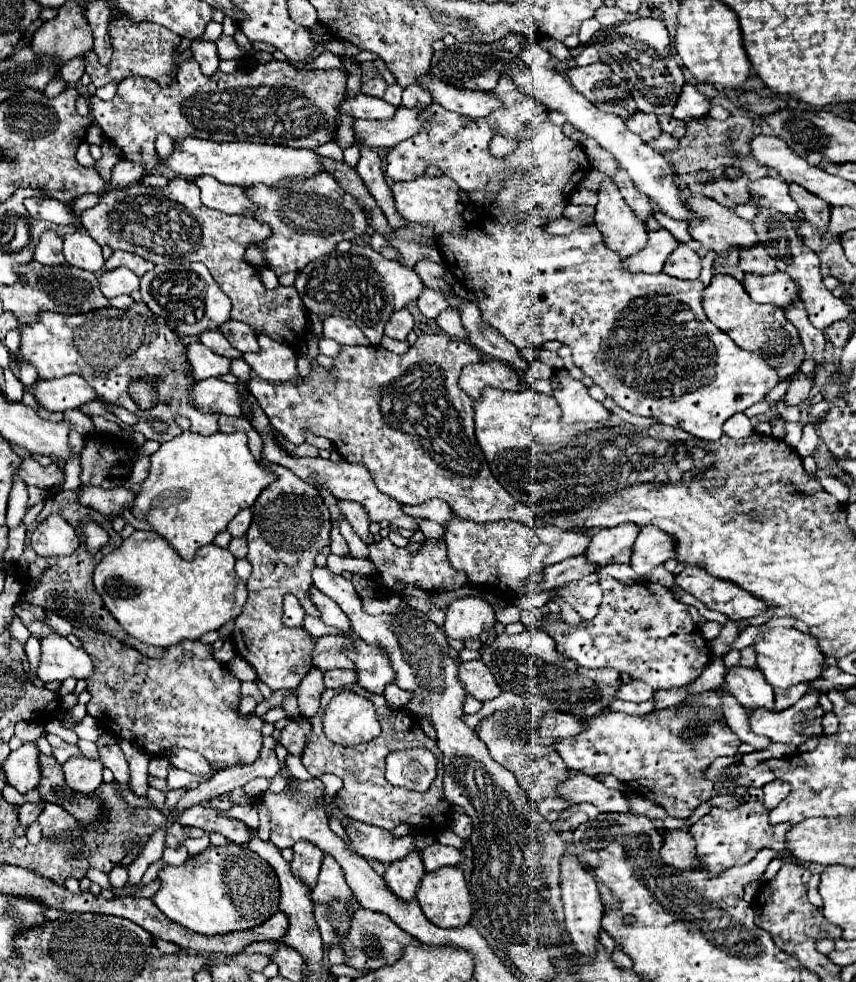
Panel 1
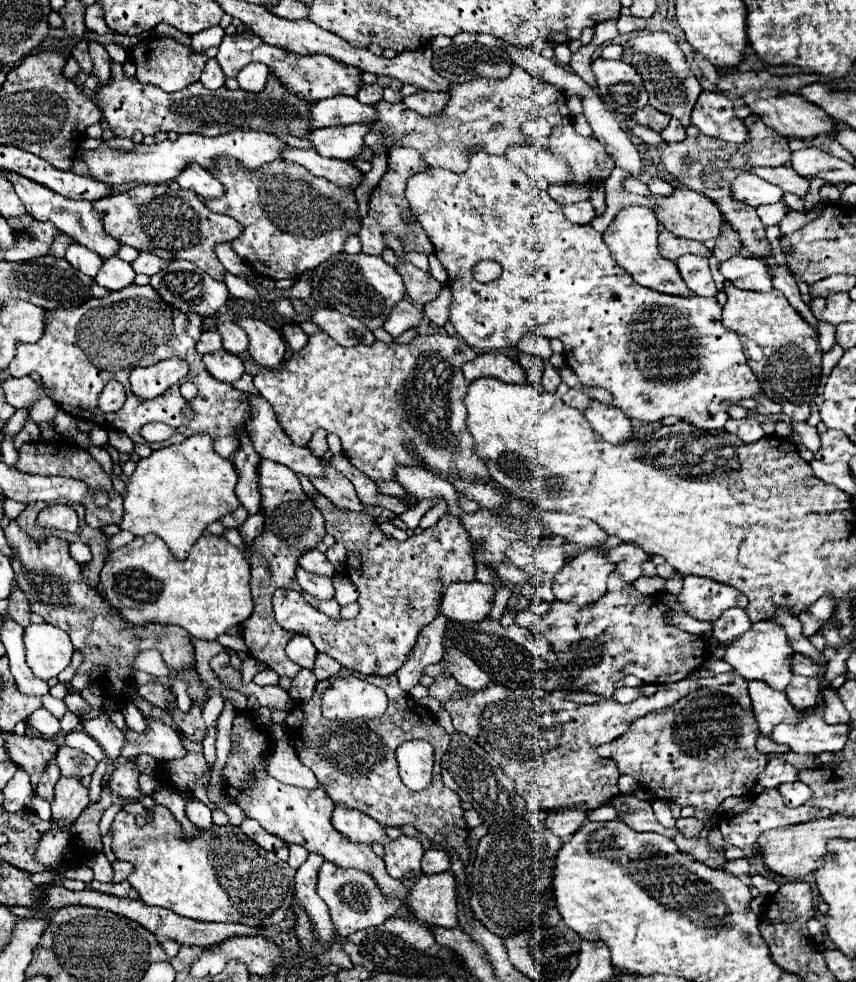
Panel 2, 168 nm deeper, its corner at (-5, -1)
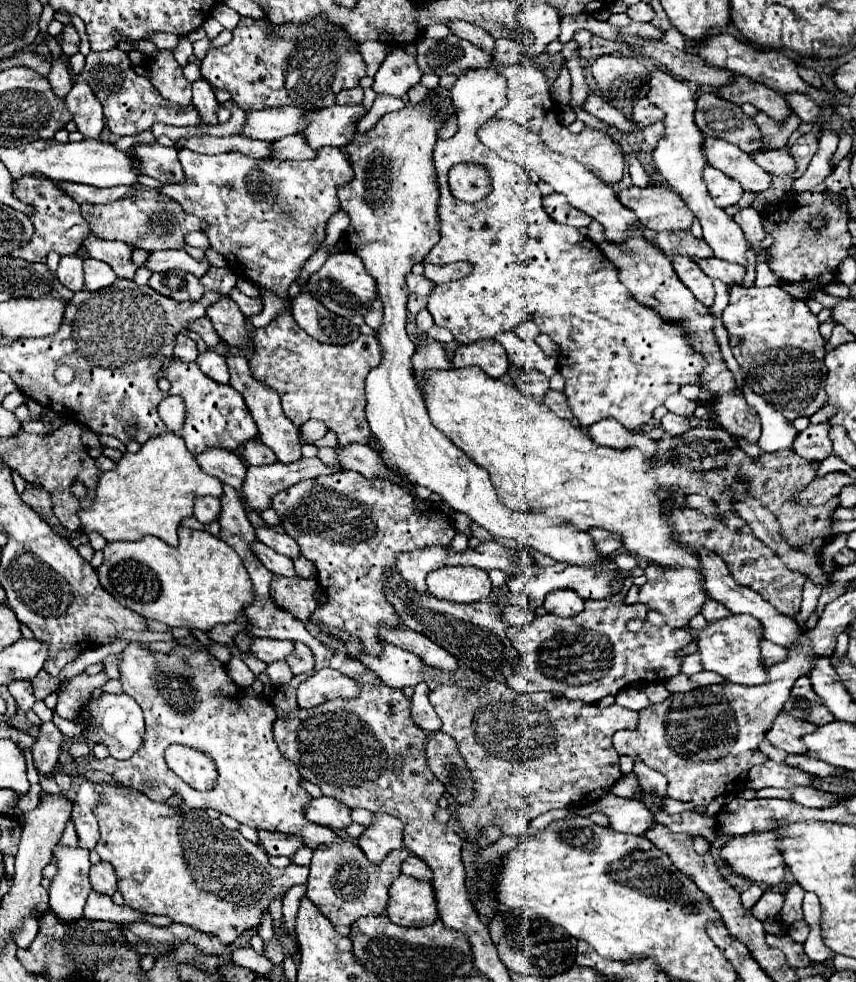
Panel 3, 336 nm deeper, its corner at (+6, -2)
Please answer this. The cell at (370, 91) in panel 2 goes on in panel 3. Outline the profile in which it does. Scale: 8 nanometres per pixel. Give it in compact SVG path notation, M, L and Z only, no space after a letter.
M357 86L353 90L341 90L337 94L337 104L361 104L363 102L363 88Z

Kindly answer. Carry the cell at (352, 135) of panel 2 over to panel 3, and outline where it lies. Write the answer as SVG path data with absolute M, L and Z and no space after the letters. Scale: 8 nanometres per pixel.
M299 134L285 136L283 140L273 142L273 146L275 146L273 158L279 158L279 160L307 160L317 156L317 150L309 148L305 144L305 136L299 136Z

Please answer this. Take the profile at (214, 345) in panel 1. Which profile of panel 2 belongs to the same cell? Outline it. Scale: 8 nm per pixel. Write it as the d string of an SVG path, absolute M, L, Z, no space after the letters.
M202 331L198 343L196 343L196 351L200 355L212 353L212 351L220 351L222 349L222 339L218 331Z

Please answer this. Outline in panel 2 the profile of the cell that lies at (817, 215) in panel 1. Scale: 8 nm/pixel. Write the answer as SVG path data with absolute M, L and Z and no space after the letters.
M780 165L780 167L756 167L752 169L752 173L756 173L758 177L762 177L764 181L780 187L782 191L792 191L798 197L806 197L810 181L796 175L796 171L792 167Z

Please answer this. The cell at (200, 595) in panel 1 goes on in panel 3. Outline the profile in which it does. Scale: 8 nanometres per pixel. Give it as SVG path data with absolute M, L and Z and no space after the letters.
M179 528L179 546L171 548L163 540L145 536L137 542L109 542L103 548L103 564L97 568L101 586L123 606L133 612L169 624L171 628L189 628L189 630L211 630L215 624L235 622L243 612L245 604L253 600L253 588L245 566L237 552L225 544L221 538L211 536L205 530Z

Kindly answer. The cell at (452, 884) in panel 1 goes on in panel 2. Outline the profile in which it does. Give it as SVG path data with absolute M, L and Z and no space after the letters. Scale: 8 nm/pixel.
M452 871L438 875L422 873L420 879L410 887L408 907L414 917L426 925L436 927L458 927L458 903L456 903L456 881Z

